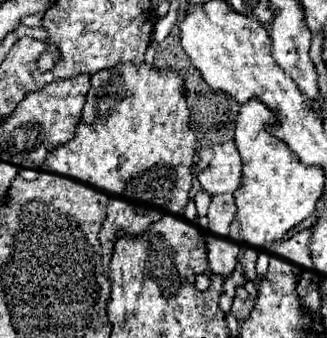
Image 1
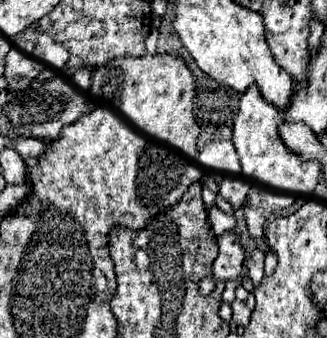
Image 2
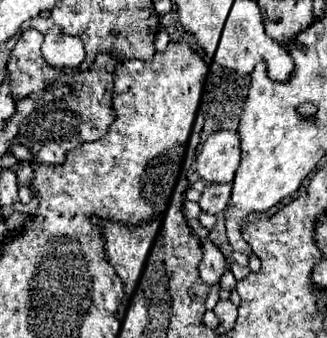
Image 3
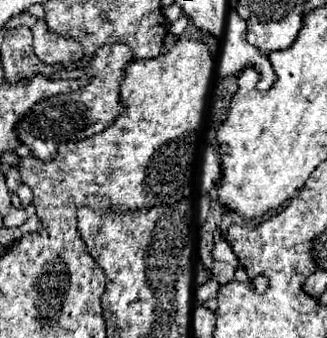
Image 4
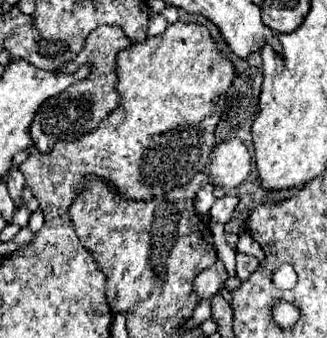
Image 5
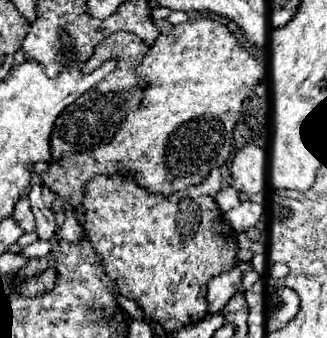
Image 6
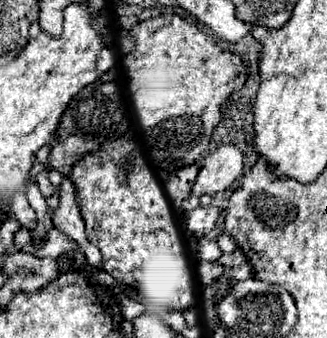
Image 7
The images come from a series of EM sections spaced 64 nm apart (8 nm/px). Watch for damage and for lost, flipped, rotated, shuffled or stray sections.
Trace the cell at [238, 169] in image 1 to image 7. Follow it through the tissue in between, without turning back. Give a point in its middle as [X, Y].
[219, 169]

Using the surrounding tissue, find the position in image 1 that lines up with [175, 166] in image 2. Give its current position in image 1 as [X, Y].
[162, 192]

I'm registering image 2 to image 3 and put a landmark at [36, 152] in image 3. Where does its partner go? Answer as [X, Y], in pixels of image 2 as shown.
[34, 130]

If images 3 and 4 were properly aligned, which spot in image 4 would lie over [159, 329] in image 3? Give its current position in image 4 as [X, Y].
[163, 332]

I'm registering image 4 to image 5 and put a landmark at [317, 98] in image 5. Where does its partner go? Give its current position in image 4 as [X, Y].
[303, 109]

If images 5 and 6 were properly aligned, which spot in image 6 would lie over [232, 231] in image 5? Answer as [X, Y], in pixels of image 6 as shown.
[257, 234]

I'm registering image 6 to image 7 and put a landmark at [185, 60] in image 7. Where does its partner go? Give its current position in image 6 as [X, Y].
[215, 56]

